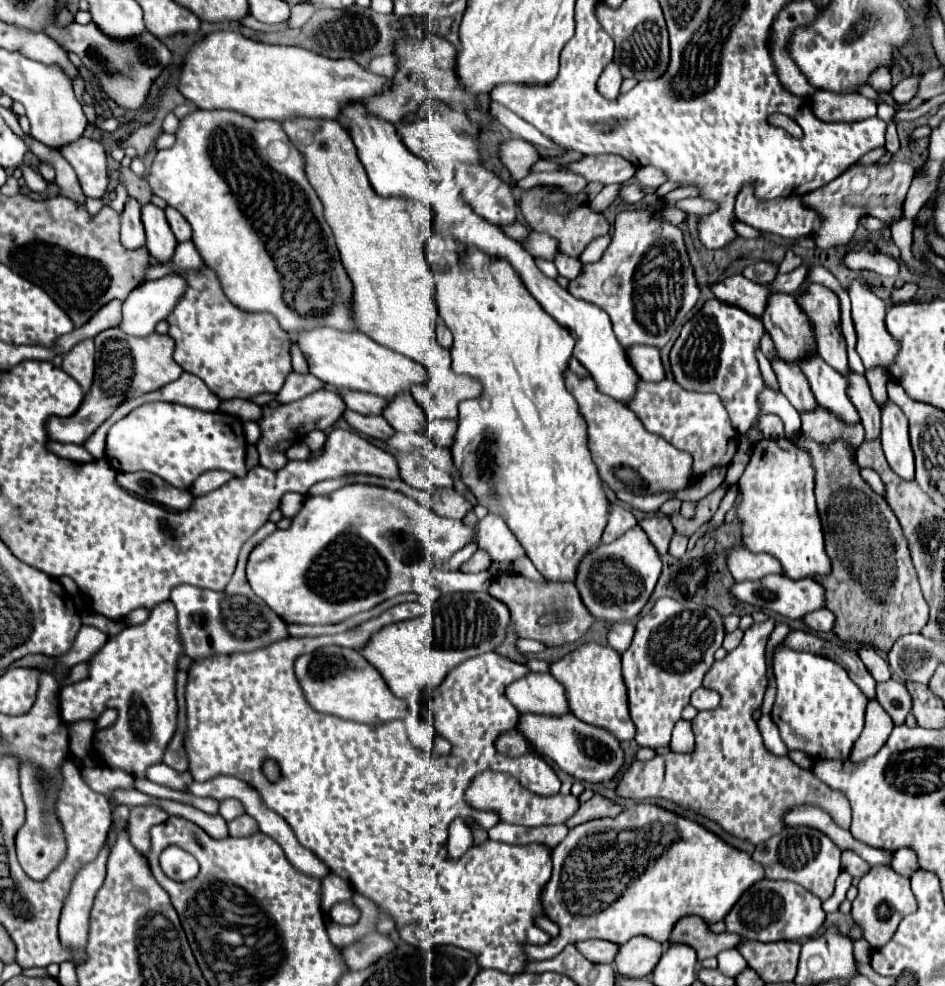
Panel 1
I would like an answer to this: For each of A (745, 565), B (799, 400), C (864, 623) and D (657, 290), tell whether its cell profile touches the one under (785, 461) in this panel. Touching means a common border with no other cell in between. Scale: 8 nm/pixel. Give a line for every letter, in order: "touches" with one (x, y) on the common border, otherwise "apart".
A: touches (769, 554)
B: apart
C: touches (817, 508)
D: apart

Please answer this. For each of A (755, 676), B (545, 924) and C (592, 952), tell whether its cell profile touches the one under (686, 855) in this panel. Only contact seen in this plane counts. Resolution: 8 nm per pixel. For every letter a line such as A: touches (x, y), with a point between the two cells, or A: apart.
A: touches (644, 799)
B: touches (555, 924)
C: touches (598, 938)

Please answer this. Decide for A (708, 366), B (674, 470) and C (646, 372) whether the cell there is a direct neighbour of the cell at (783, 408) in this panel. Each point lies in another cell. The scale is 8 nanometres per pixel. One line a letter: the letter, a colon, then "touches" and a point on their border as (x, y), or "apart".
A: touches (760, 400)
B: apart
C: apart

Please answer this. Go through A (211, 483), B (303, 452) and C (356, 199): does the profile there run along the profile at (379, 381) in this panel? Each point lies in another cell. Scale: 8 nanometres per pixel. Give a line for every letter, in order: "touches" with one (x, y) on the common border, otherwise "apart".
A: apart
B: apart
C: touches (400, 353)

